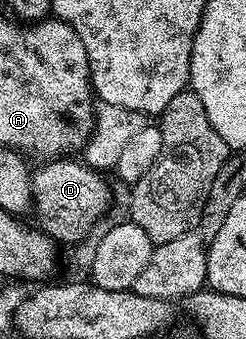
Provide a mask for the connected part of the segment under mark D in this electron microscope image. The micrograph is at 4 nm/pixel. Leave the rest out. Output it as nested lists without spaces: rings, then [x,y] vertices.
[[[50,159],[42,165],[32,177],[34,186],[34,201],[36,202],[36,213],[43,217],[41,228],[55,242],[74,241],[78,243],[83,240],[82,237],[106,212],[110,209],[110,185],[105,181],[103,174],[99,170],[90,168],[89,165],[78,159]]]

